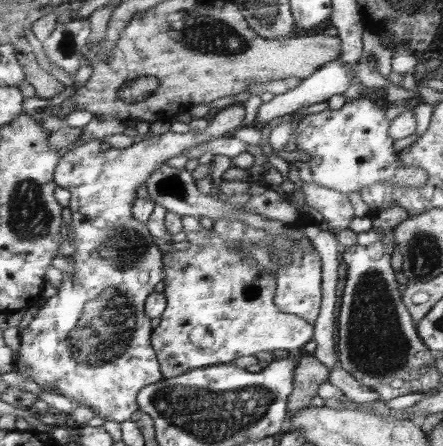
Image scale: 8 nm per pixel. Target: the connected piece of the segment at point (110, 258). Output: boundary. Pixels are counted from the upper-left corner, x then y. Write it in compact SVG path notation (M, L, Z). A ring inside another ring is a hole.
M236 103L225 106L222 109L214 111L212 115L208 117L209 126L203 134L196 134L191 131L189 134L179 134L172 131L165 132L165 134L159 134L159 136L153 136L151 138L143 139L142 142L137 142L129 146L127 149L115 149L109 148L109 150L101 150L102 142L100 140L91 140L85 142L85 144L73 144L73 148L63 156L62 161L59 162L57 173L55 174L55 182L58 186L68 190L71 193L71 200L69 209L71 209L71 226L73 226L73 234L75 234L75 243L70 242L77 249L71 256L71 262L73 262L73 268L75 273L69 277L63 276L61 287L58 288L57 295L51 296L47 299L47 303L38 308L36 314L34 314L31 323L20 332L20 345L18 346L18 352L16 355L16 369L24 374L28 374L32 380L34 380L41 388L55 388L58 394L69 398L72 401L80 402L80 405L95 411L97 417L104 418L105 420L115 420L115 422L123 422L131 419L133 413L139 410L137 396L142 389L146 386L159 382L162 380L161 361L157 357L157 352L153 347L153 332L151 327L151 318L146 314L145 302L149 298L151 293L155 292L155 286L163 280L163 272L166 272L163 264L163 254L161 250L153 243L153 233L146 225L145 222L141 222L133 214L134 203L137 201L137 189L146 185L147 179L155 173L155 170L165 165L167 161L173 157L178 157L185 154L191 148L207 143L212 139L223 137L224 134L235 130L235 128L241 126L243 118L245 116L245 107L242 103Z

